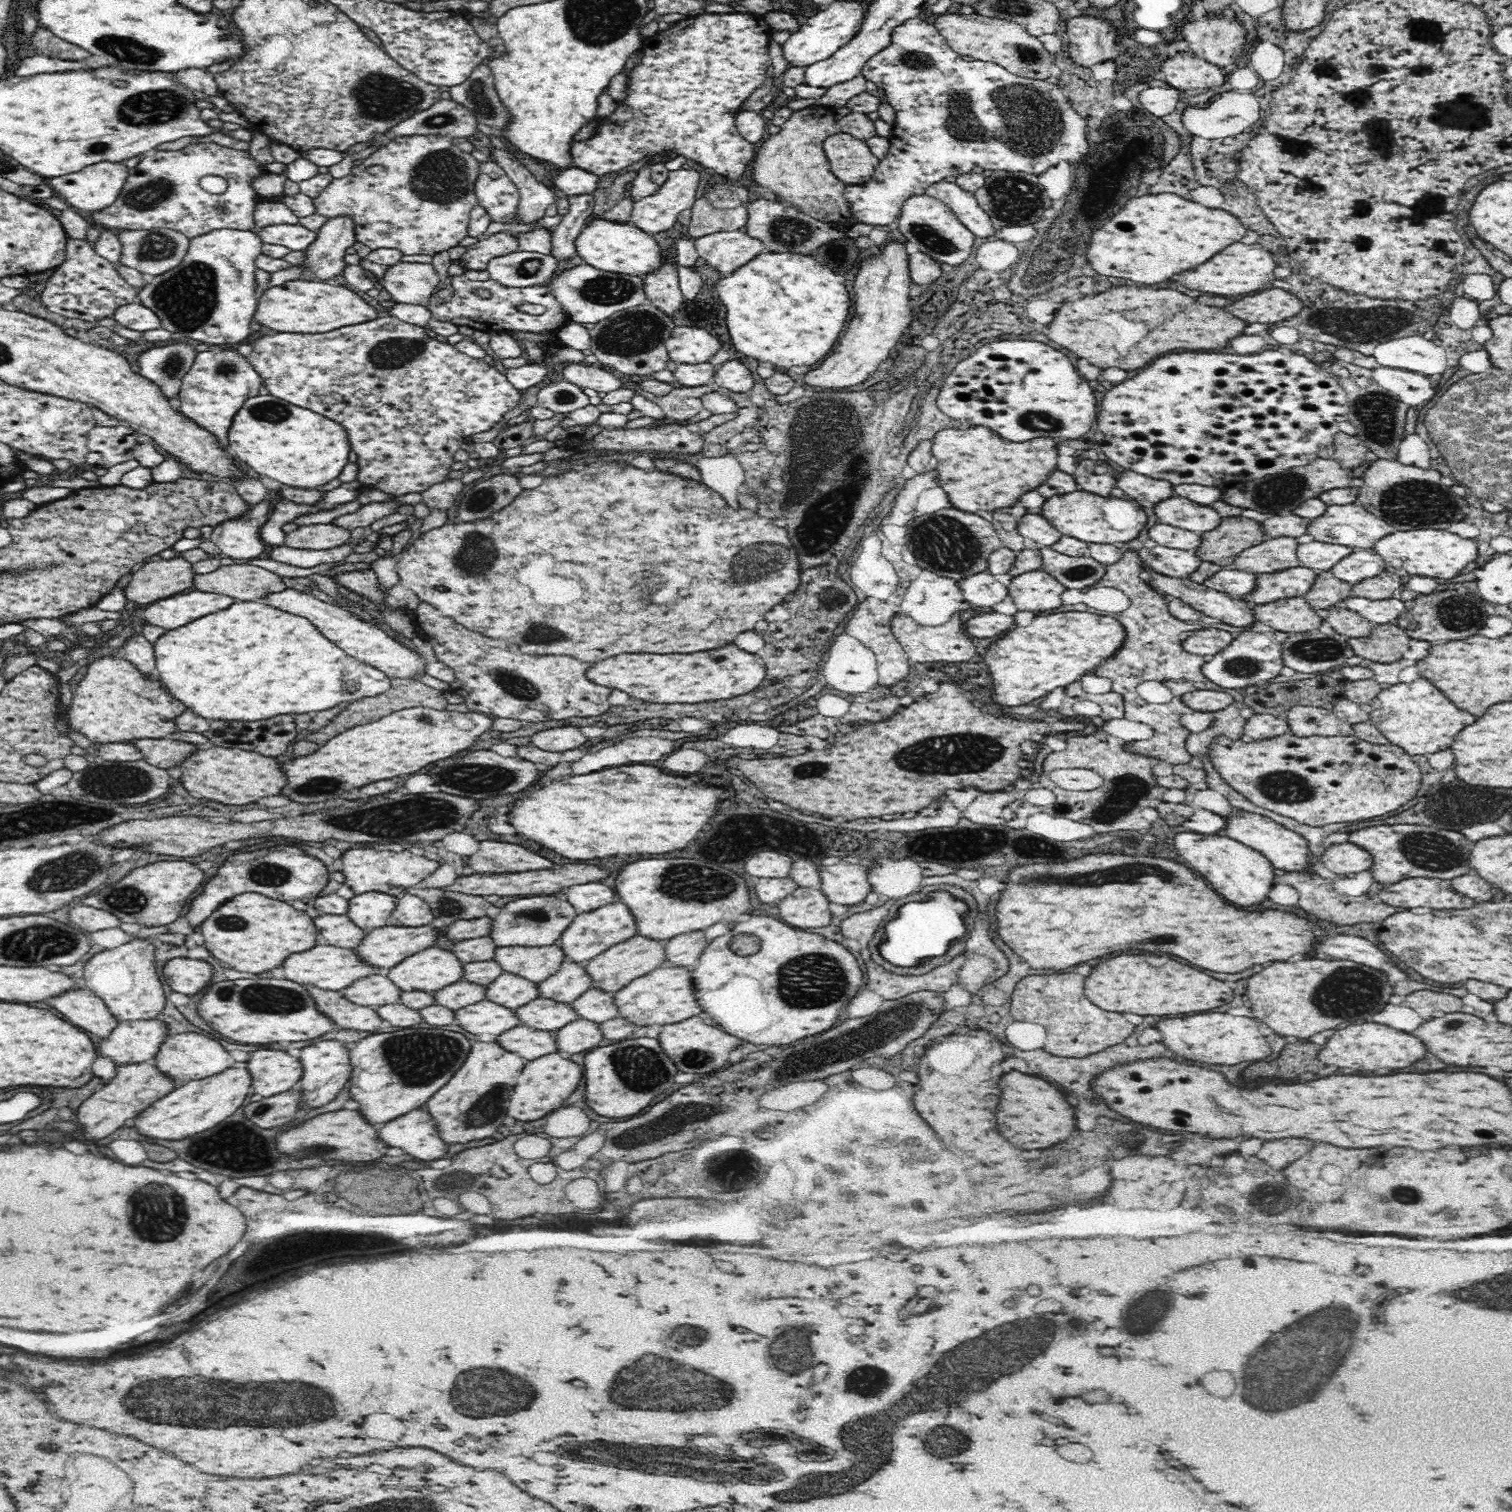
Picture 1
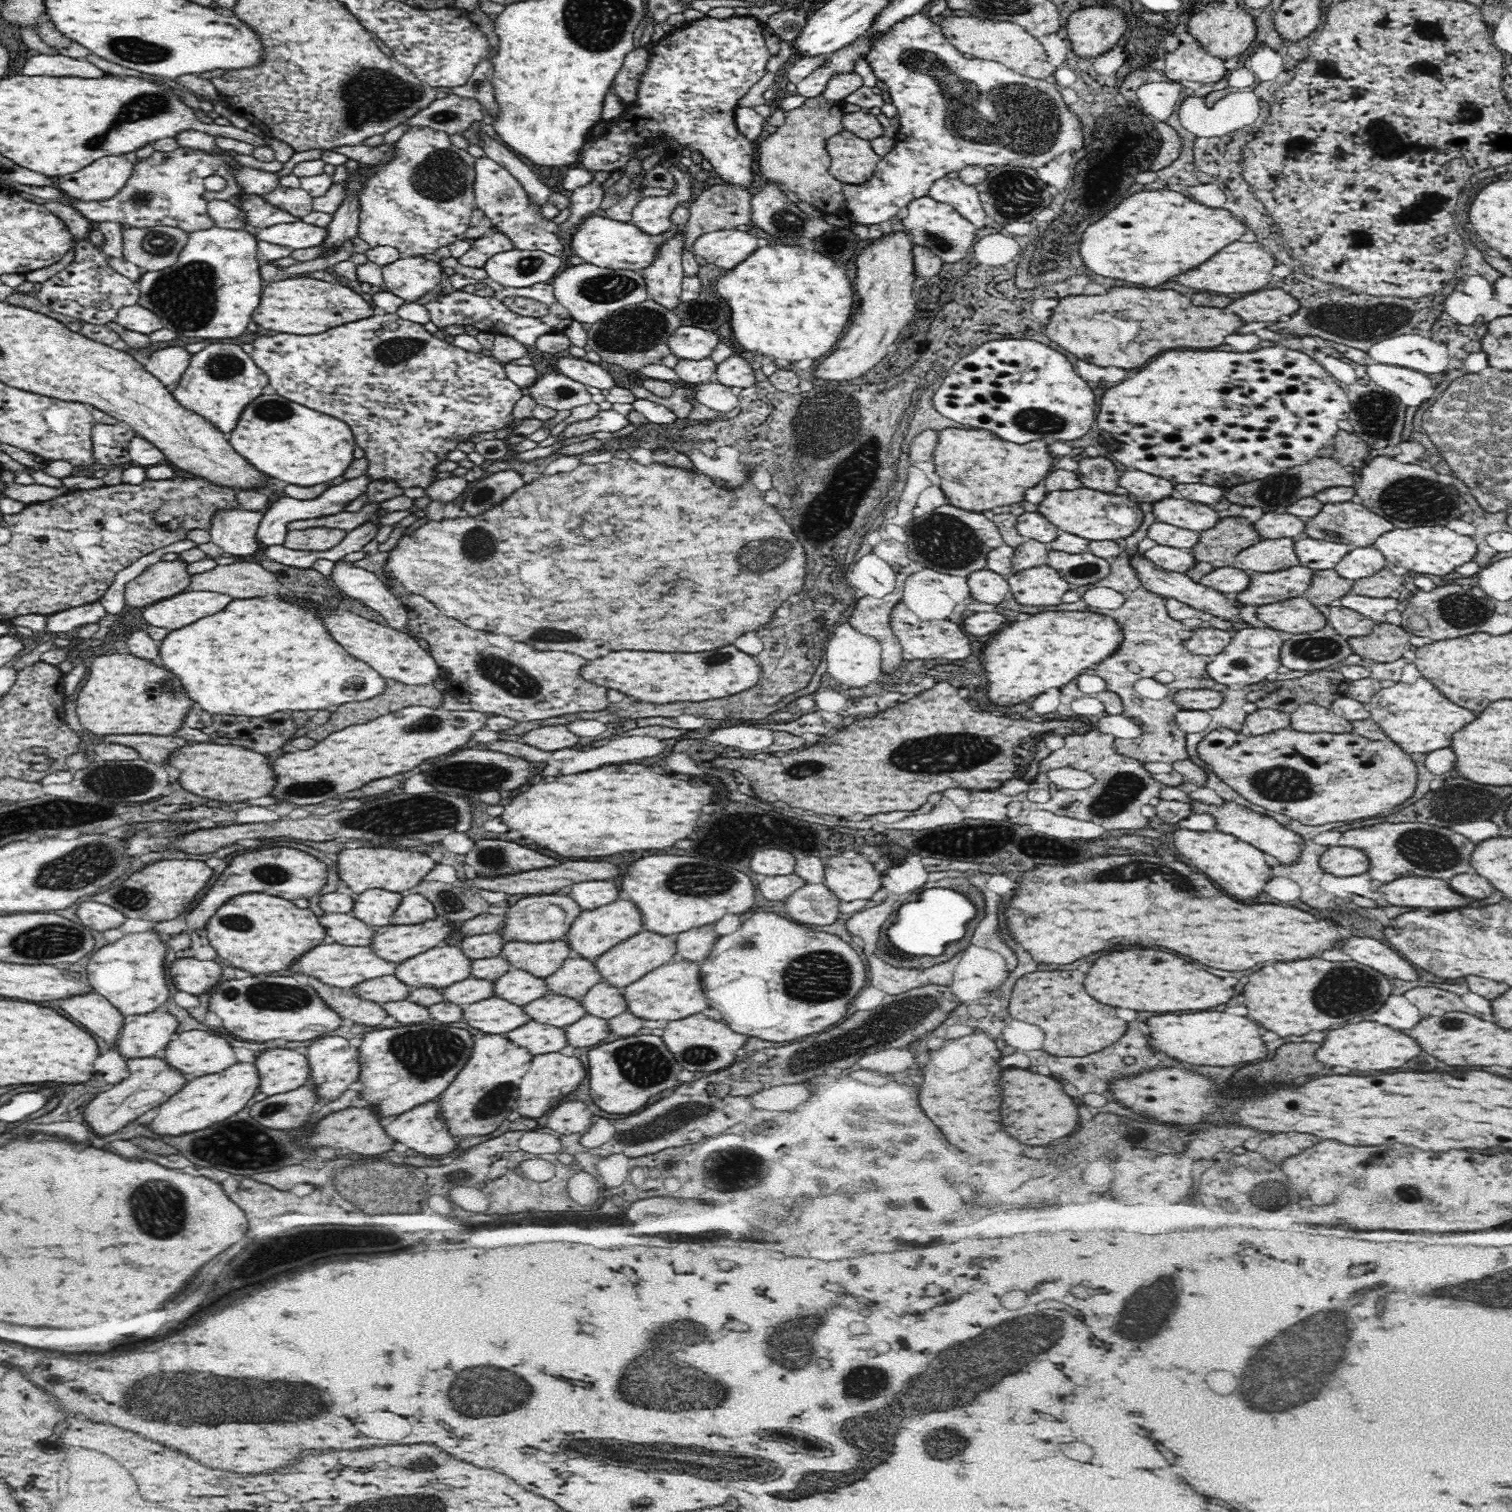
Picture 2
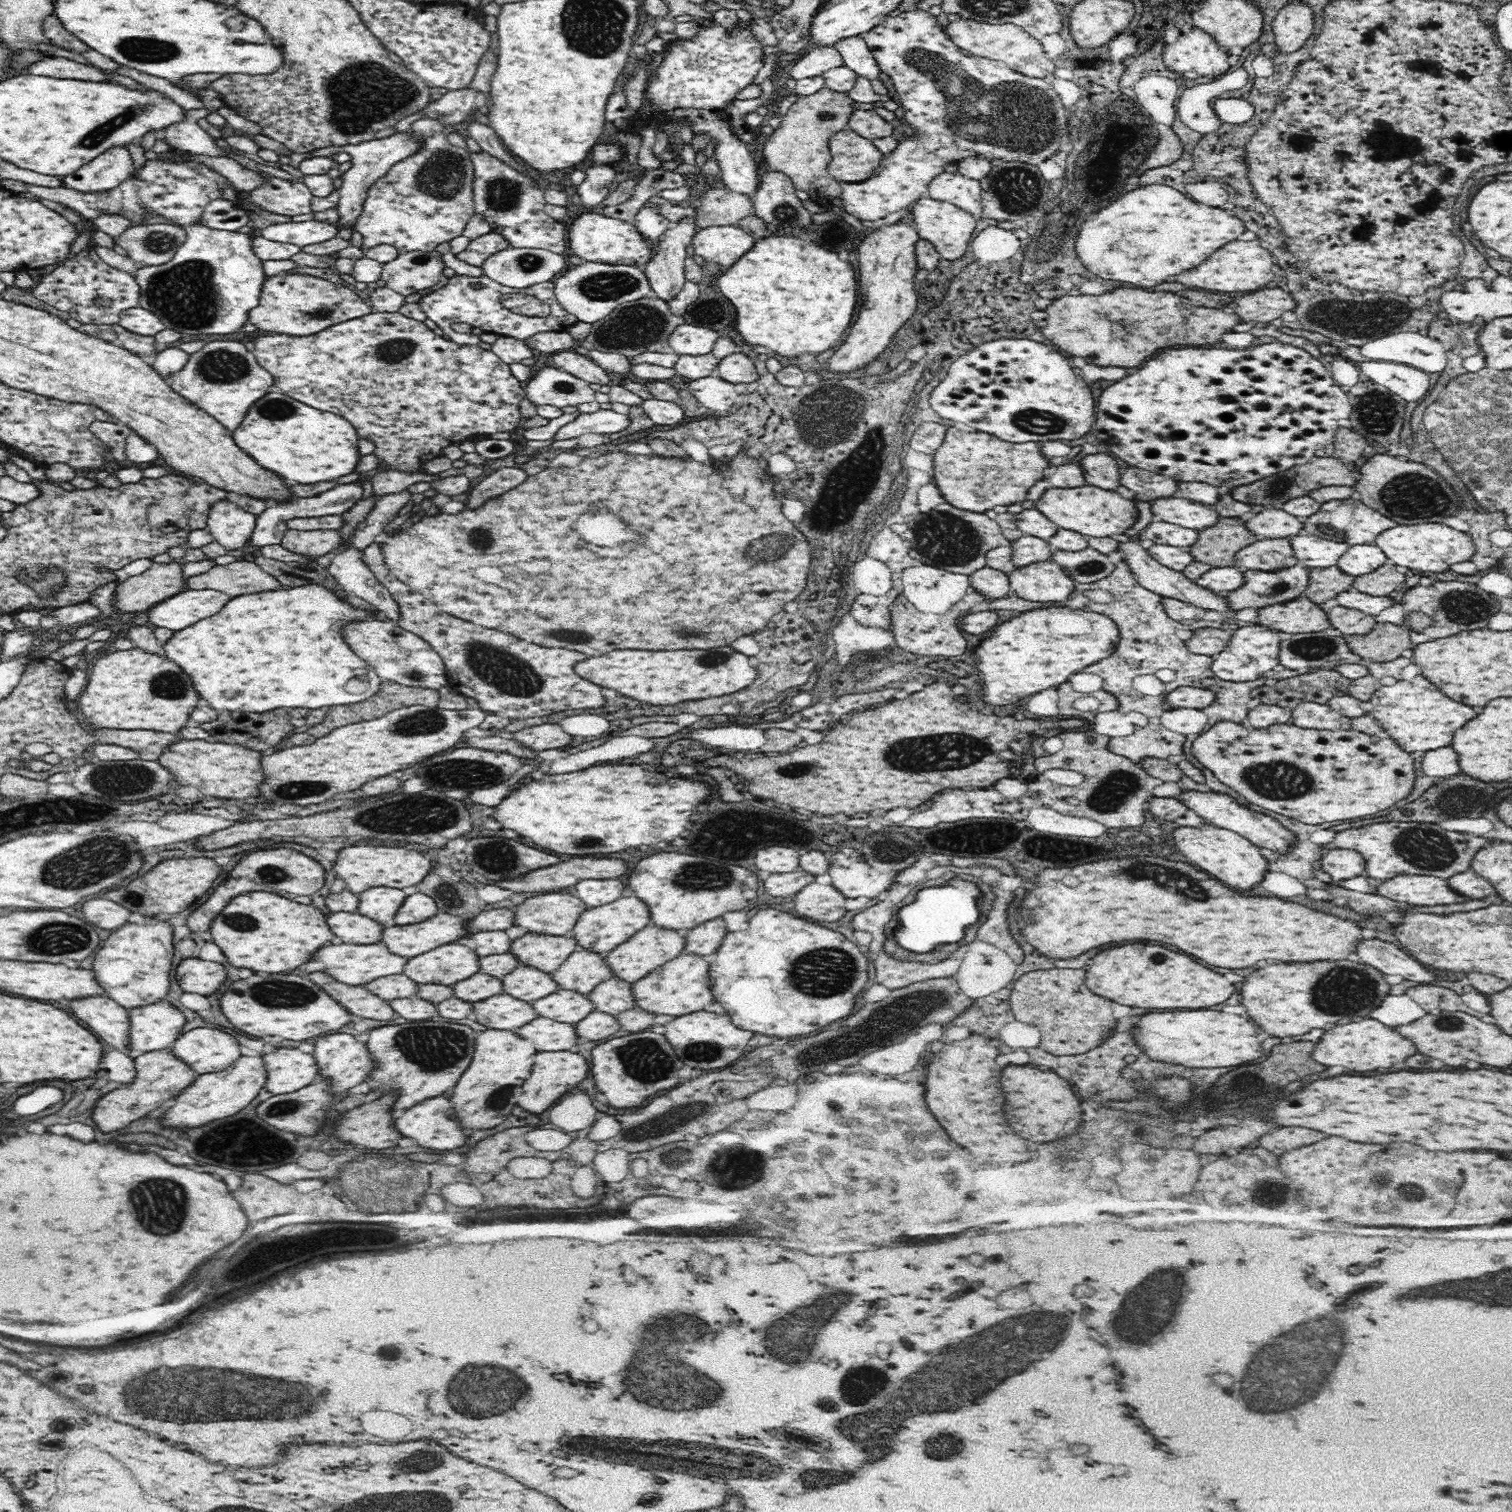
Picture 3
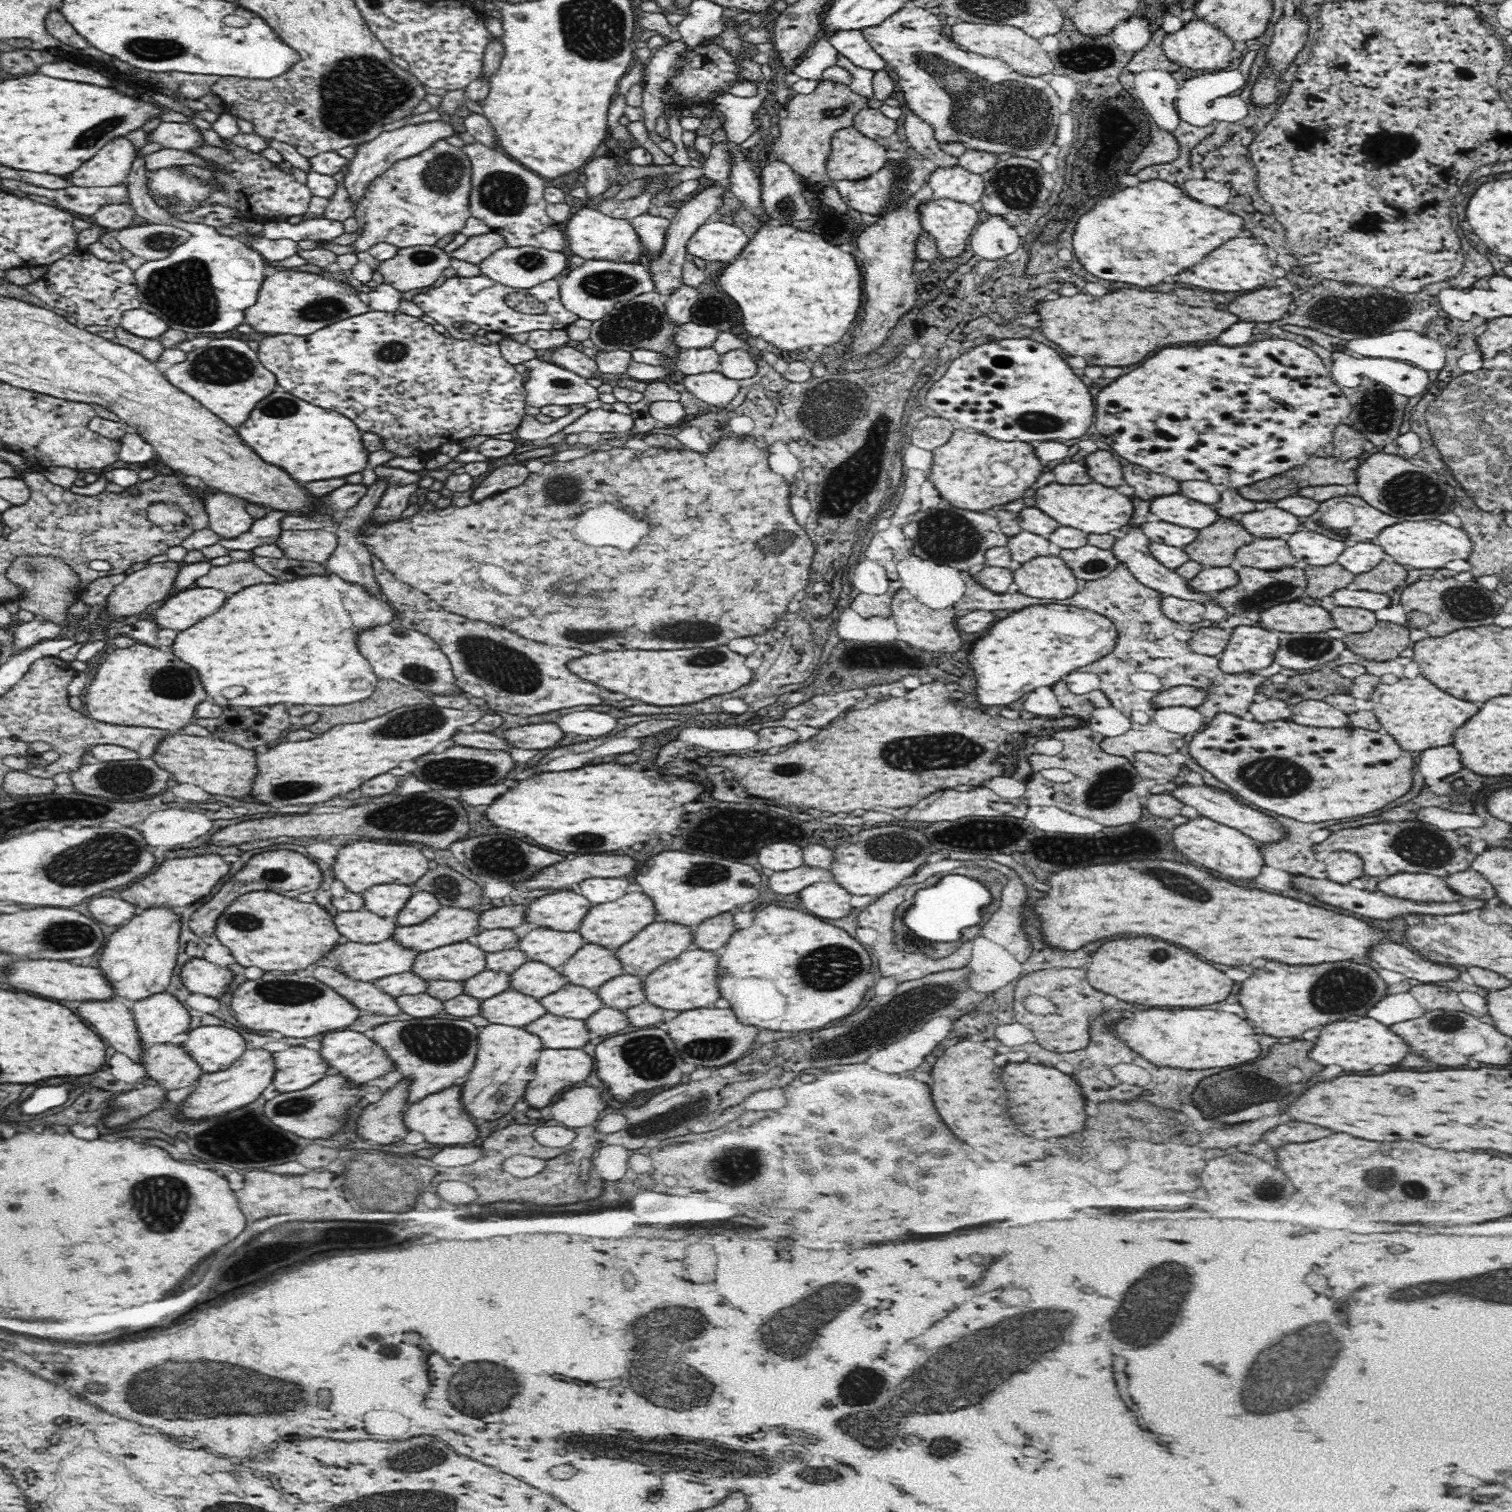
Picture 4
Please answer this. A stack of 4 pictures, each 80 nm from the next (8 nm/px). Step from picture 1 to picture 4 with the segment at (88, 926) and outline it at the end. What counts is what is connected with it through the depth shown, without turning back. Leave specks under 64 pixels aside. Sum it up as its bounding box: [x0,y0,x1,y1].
[87,896,136,927]

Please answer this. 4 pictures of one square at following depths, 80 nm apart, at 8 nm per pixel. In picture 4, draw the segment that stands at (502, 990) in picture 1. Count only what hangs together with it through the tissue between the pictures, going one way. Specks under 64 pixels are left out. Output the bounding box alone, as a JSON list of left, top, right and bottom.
[509,960,567,996]

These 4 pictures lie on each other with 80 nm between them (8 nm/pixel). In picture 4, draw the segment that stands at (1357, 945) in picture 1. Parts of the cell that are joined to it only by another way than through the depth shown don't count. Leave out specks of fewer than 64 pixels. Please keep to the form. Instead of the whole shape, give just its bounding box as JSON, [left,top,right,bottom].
[1375,942,1460,984]

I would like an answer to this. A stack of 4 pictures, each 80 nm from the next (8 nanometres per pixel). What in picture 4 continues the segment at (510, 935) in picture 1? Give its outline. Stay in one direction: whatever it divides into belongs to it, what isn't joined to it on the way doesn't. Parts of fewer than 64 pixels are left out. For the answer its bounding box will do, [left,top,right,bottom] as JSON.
[526,889,593,932]

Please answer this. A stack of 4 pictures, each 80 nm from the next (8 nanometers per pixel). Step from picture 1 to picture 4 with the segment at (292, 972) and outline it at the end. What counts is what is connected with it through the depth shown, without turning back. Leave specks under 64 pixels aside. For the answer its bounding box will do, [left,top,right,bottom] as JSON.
[322,938,420,981]

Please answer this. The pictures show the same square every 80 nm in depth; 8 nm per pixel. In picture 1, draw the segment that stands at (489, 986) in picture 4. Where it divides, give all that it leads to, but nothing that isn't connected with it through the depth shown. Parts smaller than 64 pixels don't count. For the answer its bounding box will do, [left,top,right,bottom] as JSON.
[433,980,486,1011]

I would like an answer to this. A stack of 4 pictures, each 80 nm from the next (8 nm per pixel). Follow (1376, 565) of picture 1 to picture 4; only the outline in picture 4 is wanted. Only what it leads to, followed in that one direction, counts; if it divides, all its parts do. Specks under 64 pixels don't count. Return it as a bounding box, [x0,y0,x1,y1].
[1338,542,1388,575]

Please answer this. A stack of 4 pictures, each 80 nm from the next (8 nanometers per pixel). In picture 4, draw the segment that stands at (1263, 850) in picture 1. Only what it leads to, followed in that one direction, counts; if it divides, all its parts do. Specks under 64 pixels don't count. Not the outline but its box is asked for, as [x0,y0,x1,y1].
[1171,783,1286,844]

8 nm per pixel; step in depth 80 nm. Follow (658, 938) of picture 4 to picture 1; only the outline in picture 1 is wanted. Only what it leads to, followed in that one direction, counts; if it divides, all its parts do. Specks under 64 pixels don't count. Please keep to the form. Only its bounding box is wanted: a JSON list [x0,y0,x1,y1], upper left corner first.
[585,936,667,992]

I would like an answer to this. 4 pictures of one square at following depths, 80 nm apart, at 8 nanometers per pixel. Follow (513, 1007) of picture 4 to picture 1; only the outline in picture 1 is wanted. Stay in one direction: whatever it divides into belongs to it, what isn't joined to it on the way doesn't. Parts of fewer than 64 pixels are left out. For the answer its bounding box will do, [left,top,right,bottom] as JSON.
[455,999,521,1036]

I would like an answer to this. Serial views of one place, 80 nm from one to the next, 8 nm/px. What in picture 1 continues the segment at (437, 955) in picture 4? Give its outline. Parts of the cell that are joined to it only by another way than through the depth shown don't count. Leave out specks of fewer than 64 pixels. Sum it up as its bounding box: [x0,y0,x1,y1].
[387,947,462,992]

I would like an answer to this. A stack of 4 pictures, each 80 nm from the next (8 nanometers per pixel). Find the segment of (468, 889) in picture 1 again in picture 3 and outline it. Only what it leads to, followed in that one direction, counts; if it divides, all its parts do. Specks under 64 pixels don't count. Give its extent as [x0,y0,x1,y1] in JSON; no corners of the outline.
[488,858,626,893]

